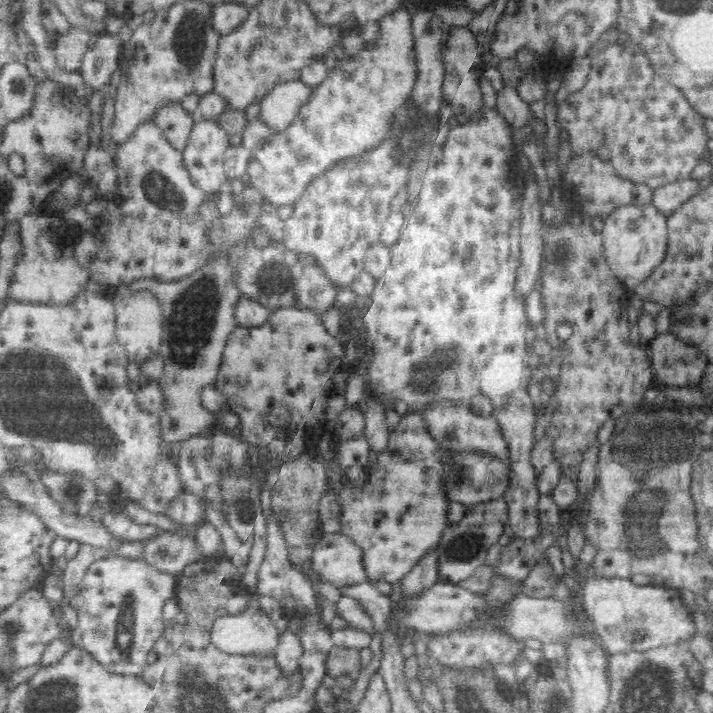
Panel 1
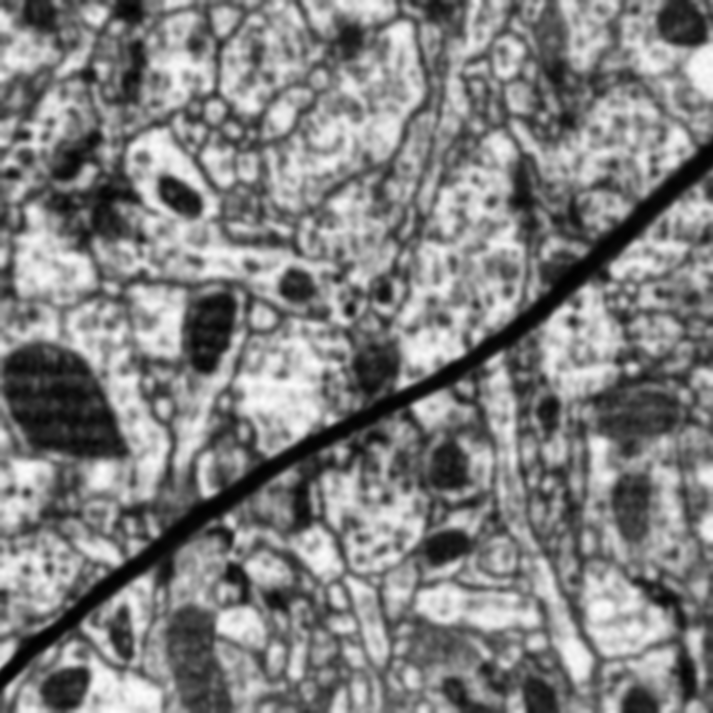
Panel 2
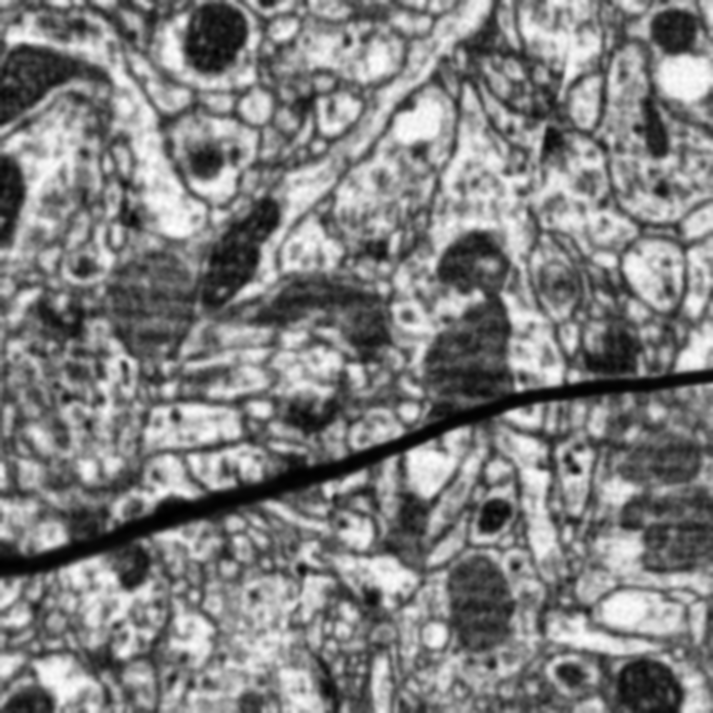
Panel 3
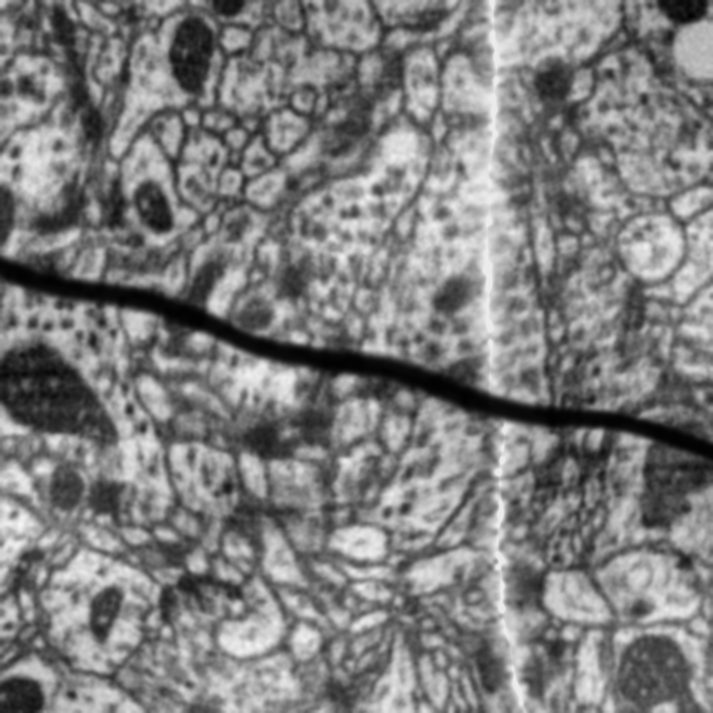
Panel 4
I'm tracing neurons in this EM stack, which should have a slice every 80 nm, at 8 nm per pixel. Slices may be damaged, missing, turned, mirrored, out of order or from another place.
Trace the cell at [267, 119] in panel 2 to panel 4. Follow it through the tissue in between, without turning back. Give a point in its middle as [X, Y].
[284, 128]

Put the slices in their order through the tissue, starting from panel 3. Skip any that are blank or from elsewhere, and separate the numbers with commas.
3, 4, 1, 2

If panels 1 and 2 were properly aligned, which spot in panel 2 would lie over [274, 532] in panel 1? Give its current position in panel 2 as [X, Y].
[260, 514]

